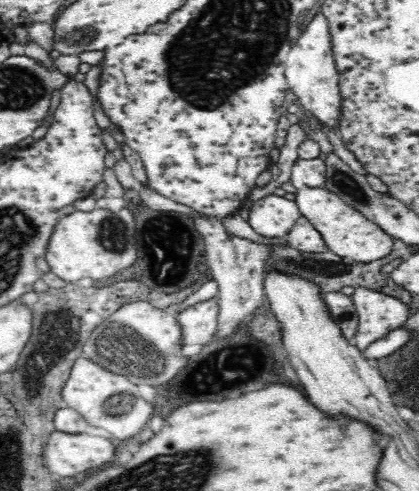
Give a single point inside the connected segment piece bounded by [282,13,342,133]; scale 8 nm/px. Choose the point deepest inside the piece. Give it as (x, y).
(310, 69)

